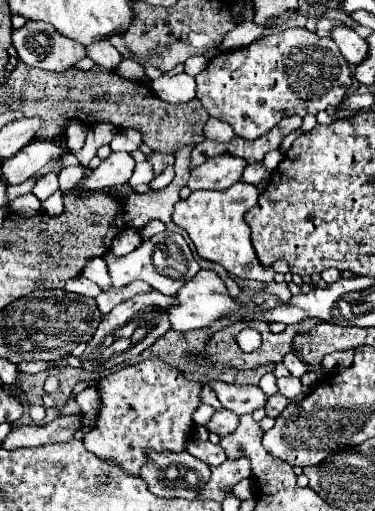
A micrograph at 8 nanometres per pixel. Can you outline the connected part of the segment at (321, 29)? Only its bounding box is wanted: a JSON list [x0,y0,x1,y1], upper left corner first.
[315,19,343,37]

